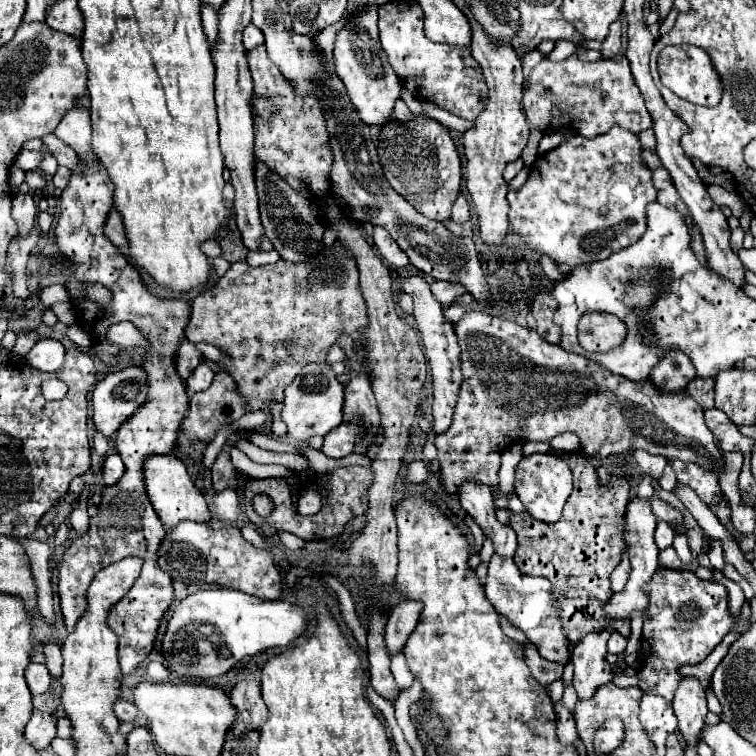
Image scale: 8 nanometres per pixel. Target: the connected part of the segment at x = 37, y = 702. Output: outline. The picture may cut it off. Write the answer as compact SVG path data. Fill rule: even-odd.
M51 691L33 697L33 715L25 727L25 739L37 751L51 745L57 733L57 719L55 719L57 703Z

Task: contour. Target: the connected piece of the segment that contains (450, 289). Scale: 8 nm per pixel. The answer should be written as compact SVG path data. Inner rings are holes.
M435 281L430 289L439 303L449 305L456 302L461 295L467 293L463 285L448 281Z

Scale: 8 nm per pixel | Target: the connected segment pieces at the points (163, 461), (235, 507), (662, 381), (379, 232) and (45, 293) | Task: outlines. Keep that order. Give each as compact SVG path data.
M155 455L145 461L145 485L149 499L163 521L167 529L177 527L181 521L195 521L195 523L207 523L211 521L211 513L207 507L205 497L201 491L193 485L183 461L175 455Z
M225 489L221 493L217 493L213 497L213 505L215 505L215 513L219 519L223 521L237 521L237 515L241 513L241 501L239 495L233 489Z
M677 351L665 353L661 361L653 367L653 373L651 373L651 379L657 385L657 389L665 393L685 389L693 377L695 377L693 363L689 361L689 357Z
M375 227L373 243L375 243L377 251L381 253L381 257L385 261L389 261L393 267L409 265L409 257L405 257L405 253L395 245L395 241L389 237L389 233L383 227Z
M47 285L47 287L43 287L41 289L41 293L39 293L39 301L41 301L41 305L43 307L51 307L53 303L57 303L57 301L69 301L69 293L67 293L67 289L63 287L63 285Z

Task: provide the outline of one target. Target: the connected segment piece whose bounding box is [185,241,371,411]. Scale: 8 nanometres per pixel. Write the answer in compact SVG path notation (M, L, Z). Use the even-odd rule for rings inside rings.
M335 241L327 247L327 255L317 255L313 261L291 263L279 259L271 265L251 267L247 263L233 263L229 271L215 283L215 287L201 291L193 301L191 321L185 329L185 335L191 343L209 343L219 347L229 357L229 367L221 365L233 381L237 381L237 389L245 397L245 407L249 411L269 411L271 401L283 401L283 391L297 373L313 361L325 361L329 347L341 337L341 333L349 333L353 337L353 357L351 367L363 375L371 375L367 365L367 349L363 341L363 331L369 325L367 305L359 291L359 271L353 255Z

